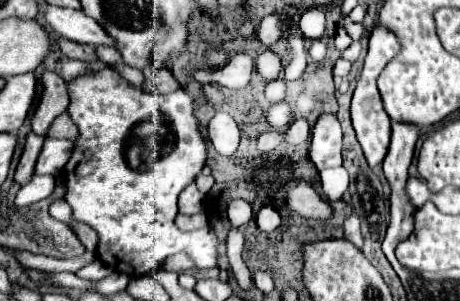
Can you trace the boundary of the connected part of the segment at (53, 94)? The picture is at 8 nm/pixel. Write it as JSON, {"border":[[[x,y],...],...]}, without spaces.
{"border":[[[45,71],[43,75],[43,97],[39,101],[39,107],[33,115],[33,131],[41,137],[47,135],[51,123],[61,115],[65,113],[67,105],[69,105],[69,97],[67,97],[67,87],[65,87],[65,81],[51,73],[51,71]]]}

